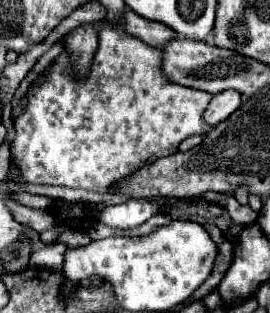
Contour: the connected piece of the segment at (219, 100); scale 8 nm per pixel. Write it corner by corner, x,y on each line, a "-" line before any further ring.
229,89
229,91
221,91
217,95
213,95
207,111
205,111
205,121
215,127
219,121
227,119
237,107
241,105
241,93

